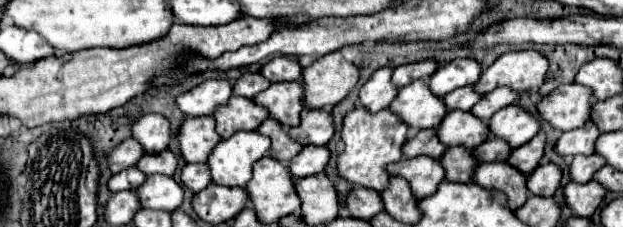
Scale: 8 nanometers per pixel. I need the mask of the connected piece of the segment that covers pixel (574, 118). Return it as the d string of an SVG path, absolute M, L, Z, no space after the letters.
M578 83L562 85L554 89L548 97L538 103L538 113L542 121L548 121L560 131L572 131L590 121L592 91Z

